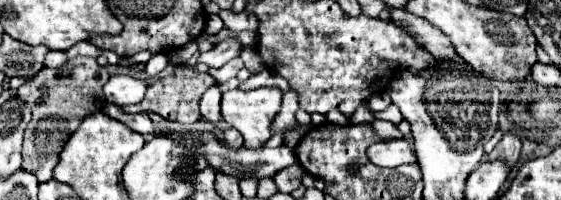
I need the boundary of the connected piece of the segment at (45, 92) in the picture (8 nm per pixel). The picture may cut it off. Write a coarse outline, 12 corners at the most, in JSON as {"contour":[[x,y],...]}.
{"contour":[[78,56],[18,88],[32,108],[22,168],[52,178],[58,154],[104,108],[108,70]]}

